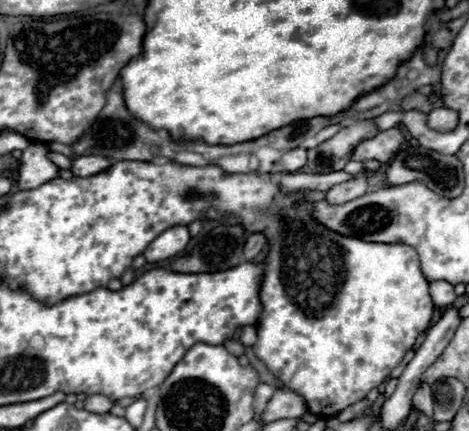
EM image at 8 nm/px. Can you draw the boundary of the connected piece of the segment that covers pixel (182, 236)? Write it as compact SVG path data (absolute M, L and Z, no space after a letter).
M180 225L180 227L166 229L148 245L148 249L144 251L144 257L148 263L160 263L160 261L172 259L186 249L188 241L190 241L190 235L186 227Z

